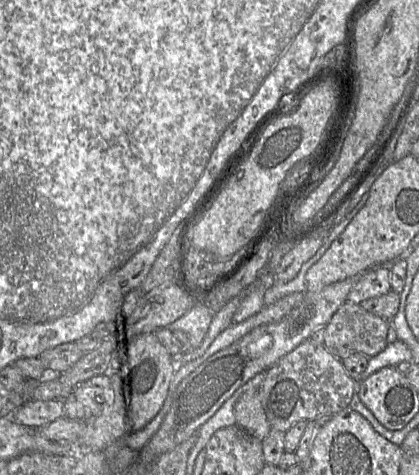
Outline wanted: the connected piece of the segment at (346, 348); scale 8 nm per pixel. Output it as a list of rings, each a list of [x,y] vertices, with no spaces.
[[[345,302],[334,313],[325,326],[325,348],[336,358],[343,360],[352,353],[358,352],[373,357],[388,345],[387,333],[390,321],[366,311],[360,304]]]

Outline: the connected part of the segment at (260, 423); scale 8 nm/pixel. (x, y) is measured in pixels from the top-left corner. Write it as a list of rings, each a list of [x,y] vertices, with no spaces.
[[[258,389],[244,393],[234,406],[236,425],[263,441],[271,427],[261,405]]]

